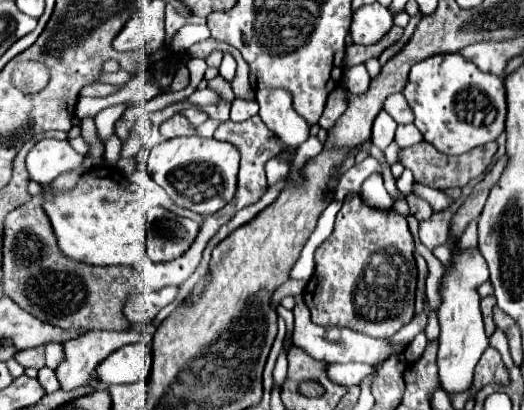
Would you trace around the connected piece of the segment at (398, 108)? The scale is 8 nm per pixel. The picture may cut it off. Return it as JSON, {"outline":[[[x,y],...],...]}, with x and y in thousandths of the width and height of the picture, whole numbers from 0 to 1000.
{"outline":[[[752,227],[748,237],[740,237],[740,246],[733,251],[733,271],[748,280],[748,290],[756,300],[786,300],[786,271],[779,266],[779,251],[771,246],[767,227]]]}

